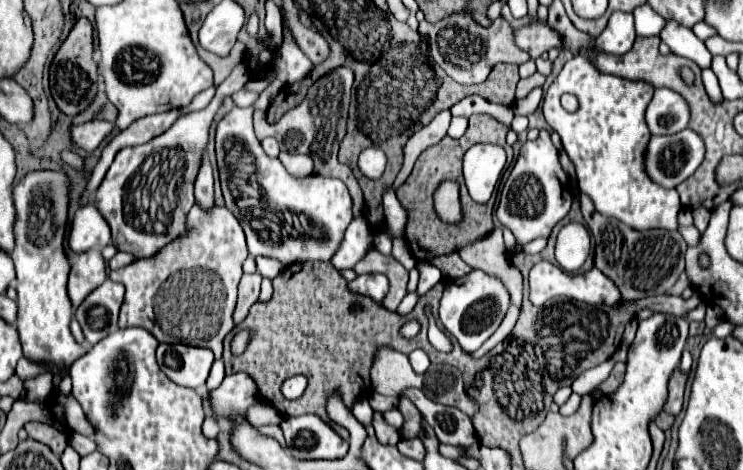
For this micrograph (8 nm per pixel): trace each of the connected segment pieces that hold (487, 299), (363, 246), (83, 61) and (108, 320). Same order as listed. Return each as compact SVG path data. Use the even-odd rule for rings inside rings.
M471 270L463 278L447 282L439 306L439 318L445 330L463 346L465 352L475 352L499 328L501 320L509 310L509 304L509 292L499 278L493 278L483 270Z
M359 216L349 224L341 248L333 256L331 264L337 270L353 270L355 264L361 262L371 248L373 248L373 232L365 222L365 216Z
M79 18L77 24L73 26L73 30L69 32L67 40L61 44L59 52L55 54L53 62L51 62L51 74L49 74L49 82L51 82L51 92L53 98L57 102L57 106L61 108L61 112L65 112L67 116L77 116L81 114L85 108L91 106L91 102L97 96L97 62L93 60L93 22L87 18Z
M105 280L95 288L75 310L75 318L83 328L89 344L97 344L107 334L117 330L117 314L125 298L125 286Z

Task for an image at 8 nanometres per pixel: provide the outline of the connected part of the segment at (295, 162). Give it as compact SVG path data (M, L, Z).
M281 152L279 154L281 162L285 164L285 168L295 174L295 176L307 176L313 172L313 158L307 154L289 154L289 152Z

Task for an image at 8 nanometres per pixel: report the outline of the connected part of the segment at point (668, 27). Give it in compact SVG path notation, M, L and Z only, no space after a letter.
M665 20L665 26L661 30L661 40L677 54L693 60L701 68L707 68L711 64L711 52L707 50L705 42L699 40L691 28L683 28L681 24L673 20Z

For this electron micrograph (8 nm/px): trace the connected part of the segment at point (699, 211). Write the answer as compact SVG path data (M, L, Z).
M695 208L693 210L693 220L695 220L695 226L697 226L699 232L703 232L707 228L709 216L711 216L711 212L707 208Z

